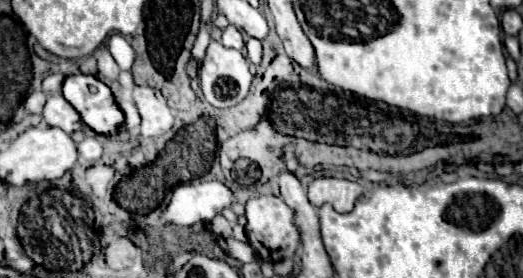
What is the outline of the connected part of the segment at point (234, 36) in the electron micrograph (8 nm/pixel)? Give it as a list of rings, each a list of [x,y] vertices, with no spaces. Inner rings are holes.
[[[229,24],[229,26],[223,30],[223,40],[221,40],[221,42],[223,42],[225,46],[229,46],[229,48],[237,48],[237,50],[243,50],[243,46],[245,46],[239,28],[233,26],[233,24]]]

